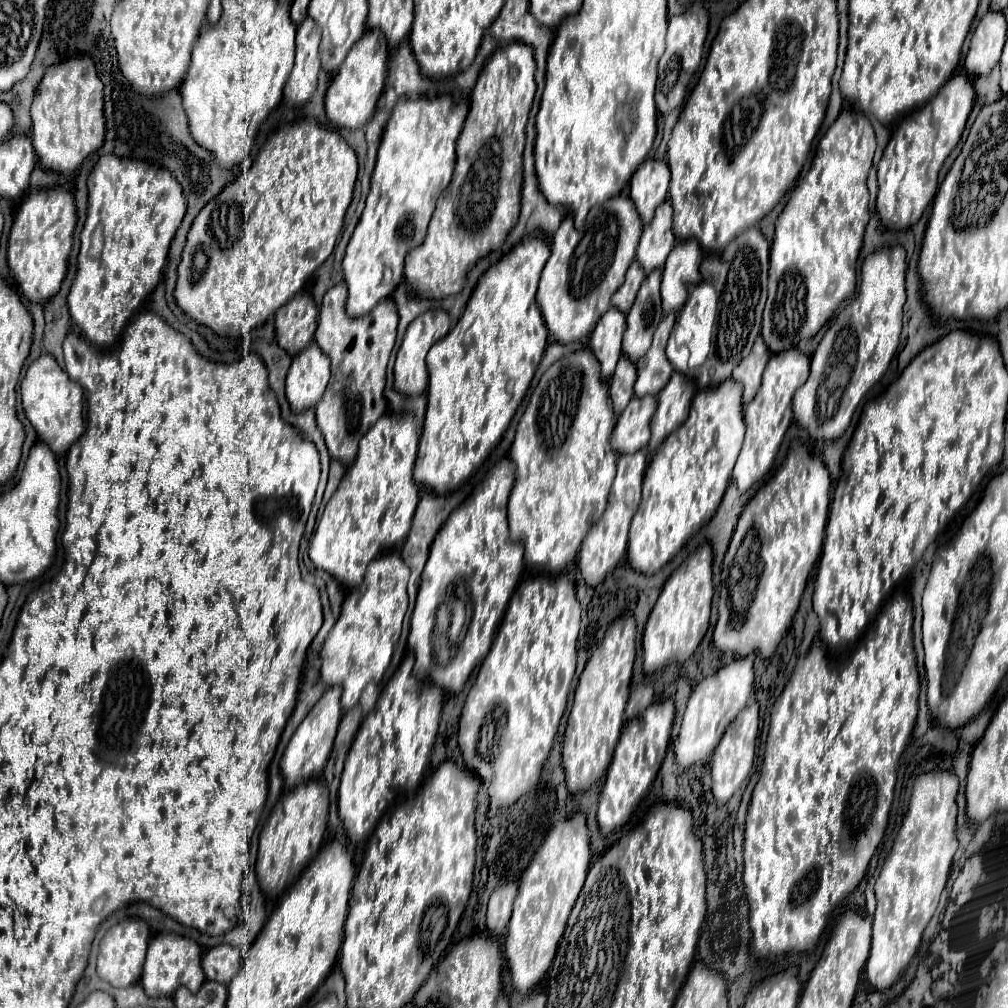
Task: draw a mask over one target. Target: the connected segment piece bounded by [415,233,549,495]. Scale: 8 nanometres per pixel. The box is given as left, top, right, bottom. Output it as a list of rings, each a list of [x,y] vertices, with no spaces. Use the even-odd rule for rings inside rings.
[[[531,233],[517,243],[505,257],[491,265],[479,279],[457,325],[427,353],[429,371],[429,409],[419,439],[419,455],[415,461],[415,481],[425,483],[435,493],[451,493],[482,465],[491,449],[501,441],[515,409],[519,407],[535,369],[547,347],[547,327],[535,301],[539,275],[549,259],[547,241]]]

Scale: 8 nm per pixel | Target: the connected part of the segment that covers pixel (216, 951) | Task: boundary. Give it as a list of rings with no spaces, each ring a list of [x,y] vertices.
[[[217,945],[203,955],[205,977],[225,985],[239,973],[241,963],[241,951],[233,945]]]

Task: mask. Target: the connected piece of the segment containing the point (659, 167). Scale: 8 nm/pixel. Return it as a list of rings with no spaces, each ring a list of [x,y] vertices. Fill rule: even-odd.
[[[647,159],[631,177],[629,195],[647,225],[659,203],[665,201],[669,189],[669,165],[663,159]]]

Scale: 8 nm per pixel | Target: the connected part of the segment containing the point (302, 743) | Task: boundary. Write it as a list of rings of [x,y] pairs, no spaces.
[[[329,687],[323,697],[319,699],[319,703],[309,711],[309,715],[303,719],[303,723],[299,725],[299,729],[295,731],[295,735],[291,737],[283,759],[281,759],[281,773],[285,777],[285,785],[287,789],[305,783],[313,777],[321,777],[323,767],[329,759],[331,747],[333,747],[333,739],[337,733],[337,725],[341,719],[341,707],[339,707],[339,687]]]

